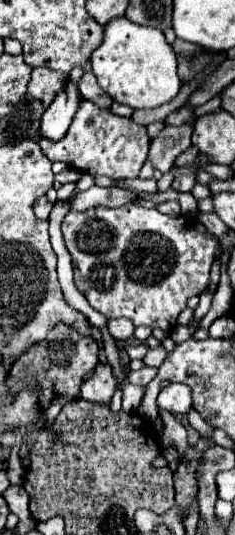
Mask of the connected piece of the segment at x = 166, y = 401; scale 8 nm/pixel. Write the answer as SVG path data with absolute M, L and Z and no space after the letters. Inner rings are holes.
M170 382L158 394L158 406L172 412L172 414L186 414L192 408L190 388L186 384Z

